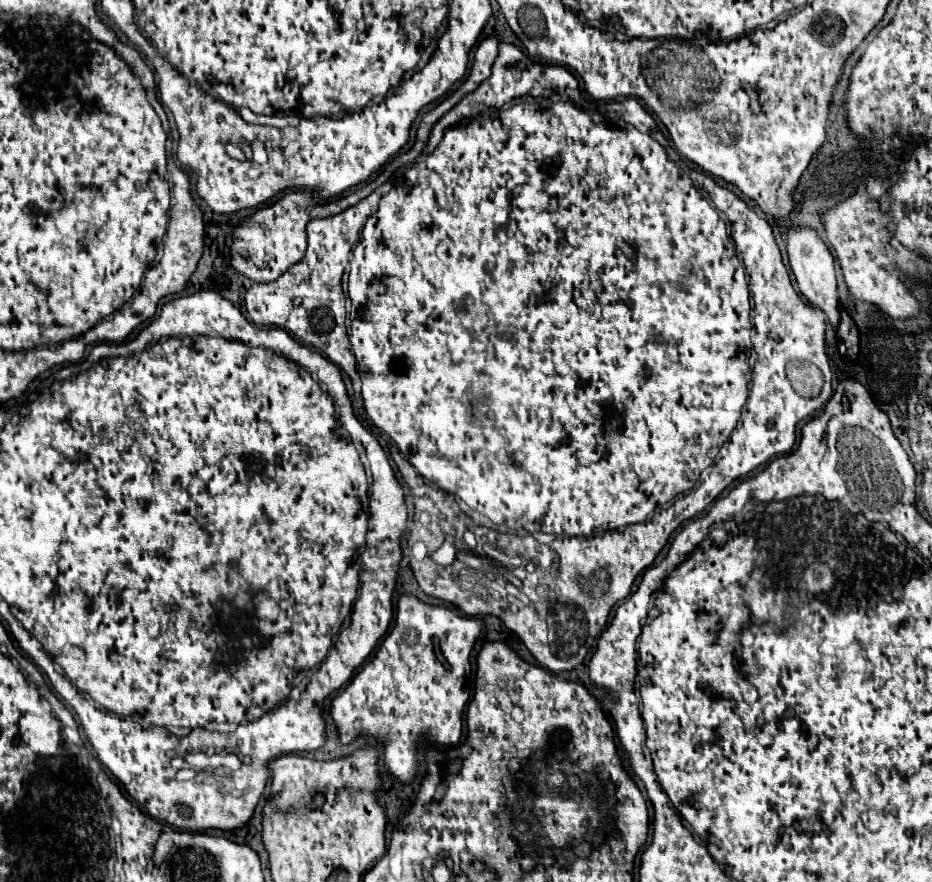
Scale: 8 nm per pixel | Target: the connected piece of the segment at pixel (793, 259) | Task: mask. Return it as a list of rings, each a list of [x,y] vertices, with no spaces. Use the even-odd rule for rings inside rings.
[[[791,227],[789,229],[787,253],[789,253],[789,265],[791,265],[793,275],[797,279],[799,291],[807,297],[807,301],[811,305],[821,309],[827,315],[831,327],[837,329],[839,321],[841,321],[841,313],[839,313],[839,297],[837,297],[837,281],[835,281],[835,261],[833,261],[833,255],[825,247],[825,243],[817,237],[817,233],[813,229],[807,229],[807,227],[797,227],[797,229]]]

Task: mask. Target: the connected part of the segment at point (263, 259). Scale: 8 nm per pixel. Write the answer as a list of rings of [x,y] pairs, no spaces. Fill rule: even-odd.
[[[373,183],[367,185],[365,189],[361,189],[359,193],[349,193],[341,199],[329,201],[329,203],[321,203],[317,205],[309,193],[305,191],[293,191],[287,193],[283,199],[275,201],[269,207],[259,209],[257,213],[253,213],[251,217],[247,217],[237,229],[235,229],[235,239],[231,245],[231,259],[233,259],[233,267],[247,275],[251,281],[273,281],[277,279],[289,265],[295,265],[297,261],[303,259],[305,249],[307,249],[307,239],[305,239],[305,227],[309,221],[313,219],[321,219],[321,217],[331,217],[337,215],[341,211],[345,211],[347,207],[355,205],[359,199],[363,199],[365,195],[369,195],[373,191]]]

